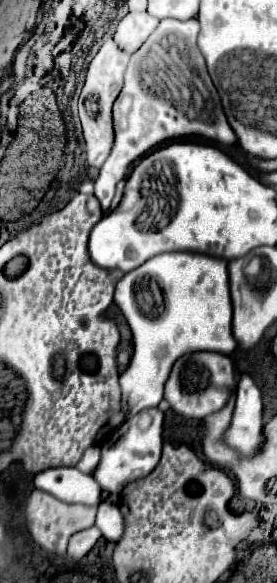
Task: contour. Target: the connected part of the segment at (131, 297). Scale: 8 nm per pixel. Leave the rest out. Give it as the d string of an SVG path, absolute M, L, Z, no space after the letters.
M198 252L158 254L122 276L116 284L114 302L128 320L132 333L130 364L120 374L126 418L144 408L158 406L170 368L178 356L198 348L232 354L236 348L234 336L230 336L233 307L228 286L228 262L224 258Z

